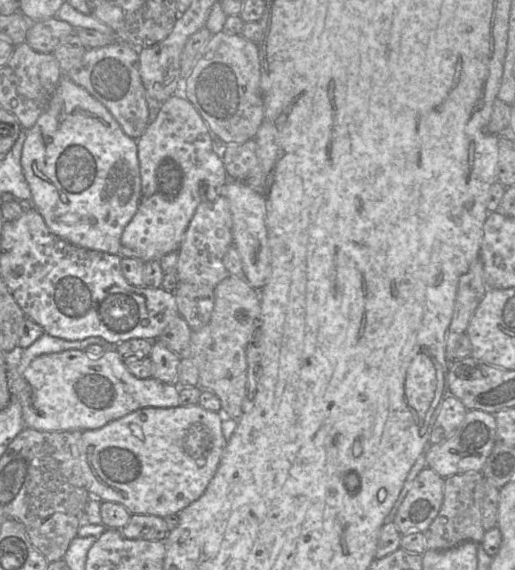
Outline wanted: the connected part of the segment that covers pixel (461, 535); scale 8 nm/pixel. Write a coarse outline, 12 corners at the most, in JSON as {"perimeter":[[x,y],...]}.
{"perimeter":[[445,478],[441,508],[424,532],[428,550],[481,544],[484,480]]}

